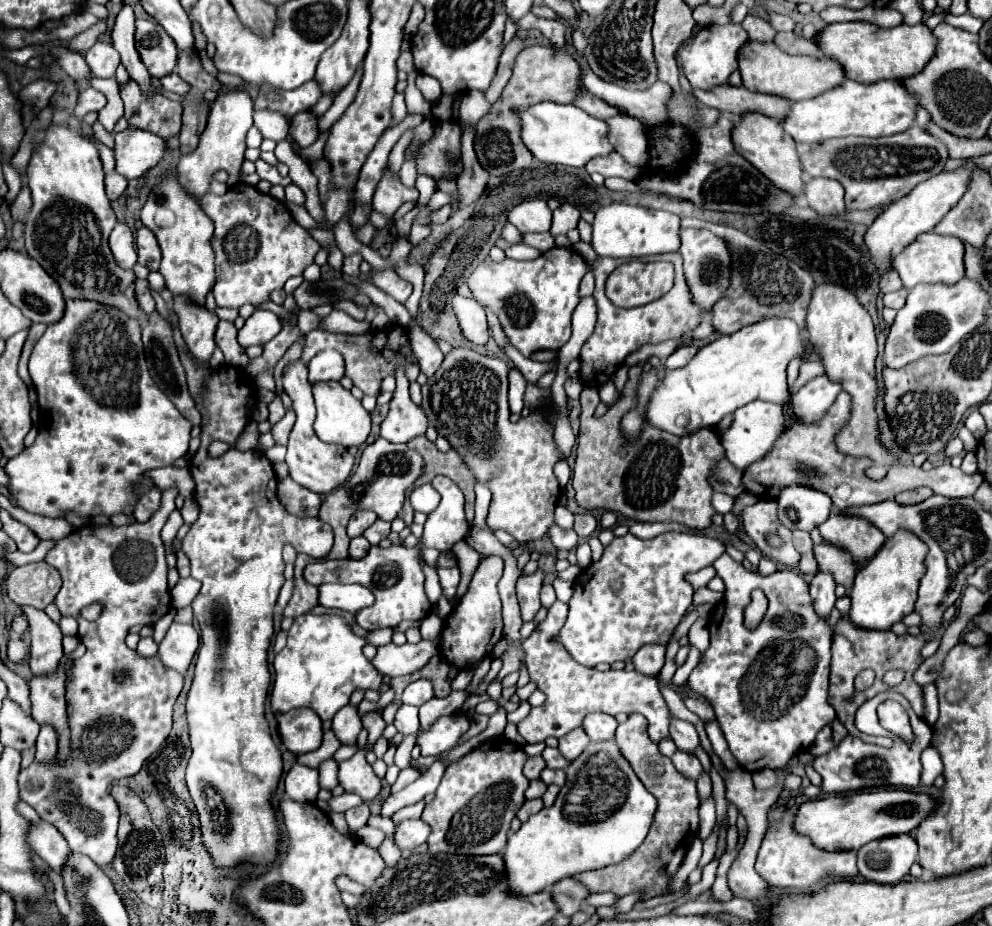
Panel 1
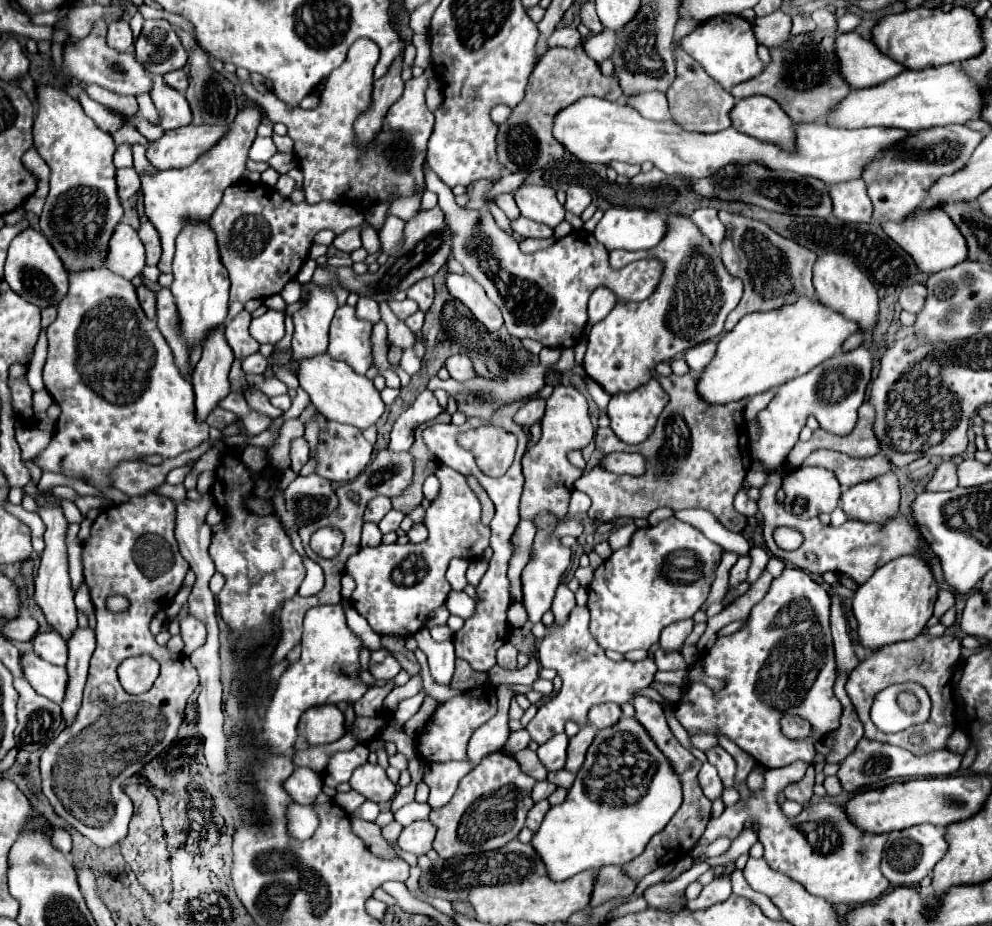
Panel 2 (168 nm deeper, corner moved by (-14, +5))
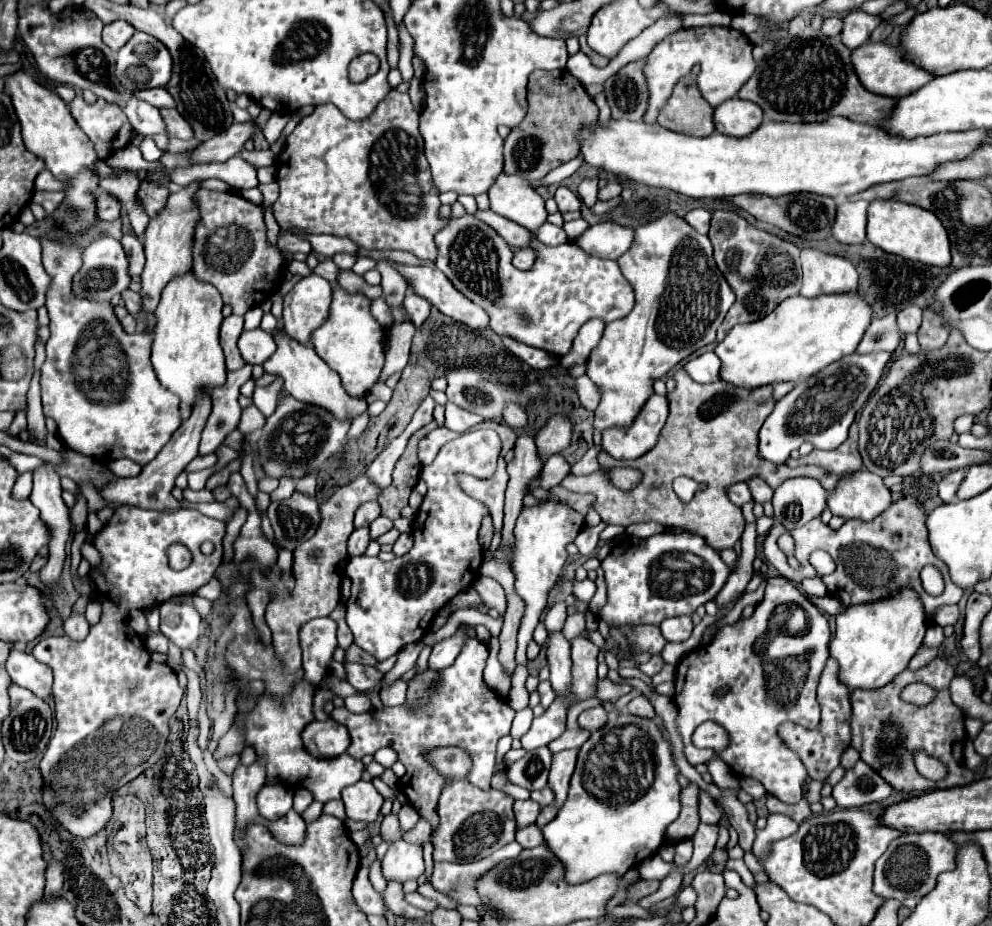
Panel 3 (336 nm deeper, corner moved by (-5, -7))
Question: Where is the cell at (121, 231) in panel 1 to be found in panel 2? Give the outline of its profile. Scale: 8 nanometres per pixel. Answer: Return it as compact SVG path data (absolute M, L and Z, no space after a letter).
M120 223L110 239L110 259L106 259L106 267L124 279L134 279L142 273L144 265L146 255L138 231L126 223Z

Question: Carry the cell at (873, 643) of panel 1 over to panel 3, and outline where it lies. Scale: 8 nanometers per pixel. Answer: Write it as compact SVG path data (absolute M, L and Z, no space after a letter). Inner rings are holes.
M943 657L933 659L927 667L919 671L905 671L893 683L887 683L885 687L877 691L853 691L851 693L851 705L853 705L853 717L851 717L851 729L853 729L853 741L851 747L859 751L861 759L877 771L895 791L913 793L913 791L933 791L933 789L949 789L957 785L967 785L975 779L975 773L963 765L963 745L965 745L965 715L963 711L951 701L949 695L949 681L955 675L955 669L951 667ZM909 683L929 683L939 693L933 703L927 707L915 707L909 703L903 703L899 699L899 693ZM955 743L959 743L959 757L955 757ZM913 751L925 751L927 755L941 759L941 763L947 765L949 775L943 781L929 781L921 777L915 769Z

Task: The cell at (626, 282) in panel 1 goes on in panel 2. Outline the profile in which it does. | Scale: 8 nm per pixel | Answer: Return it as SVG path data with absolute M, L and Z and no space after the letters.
M424 163L424 179L426 179L426 189L434 191L438 195L438 205L446 215L446 223L448 223L450 231L454 233L452 257L456 261L460 261L462 267L466 269L466 273L484 287L488 299L494 305L498 305L498 309L502 311L504 325L506 325L508 333L518 337L518 339L530 337L530 339L540 341L544 347L560 347L560 349L572 347L578 343L578 337L582 337L582 331L588 322L587 303L590 293L596 287L607 286L611 288L618 301L642 302L652 295L652 291L656 291L656 287L660 283L660 277L664 271L662 261L642 259L642 261L630 263L626 269L610 269L606 247L602 247L602 243L598 243L594 239L594 235L586 233L586 231L572 231L570 235L566 235L566 239L556 241L552 247L536 251L532 255L526 255L518 249L518 243L494 223L488 209L466 211L466 209L458 207L454 203L452 189L446 187L446 183L442 183L442 179L438 179L438 175L426 163Z

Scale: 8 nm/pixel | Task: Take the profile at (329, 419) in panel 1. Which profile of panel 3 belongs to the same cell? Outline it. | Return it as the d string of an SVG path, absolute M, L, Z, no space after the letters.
M281 329L273 331L273 339L277 343L277 351L263 363L263 369L265 369L265 373L273 373L273 375L283 377L285 389L295 399L301 399L305 403L313 403L319 407L329 407L329 411L333 411L333 415L337 415L337 419L353 419L359 413L367 411L365 399L349 399L349 395L345 395L345 389L341 387L339 375L333 369L329 369L327 363L323 363L319 359L319 355L315 353L315 349L311 345L303 345L303 343L291 339Z

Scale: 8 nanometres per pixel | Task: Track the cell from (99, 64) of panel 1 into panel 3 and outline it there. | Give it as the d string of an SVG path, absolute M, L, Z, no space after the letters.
M113 21L113 23L105 25L105 29L103 29L103 41L113 51L119 51L131 39L133 33L135 33L135 29L129 23L125 23L125 21Z

